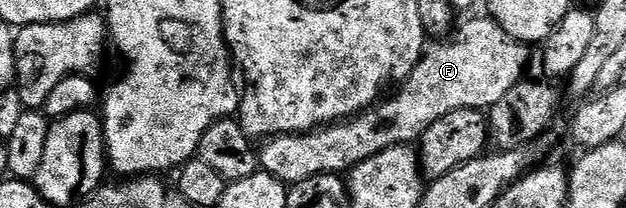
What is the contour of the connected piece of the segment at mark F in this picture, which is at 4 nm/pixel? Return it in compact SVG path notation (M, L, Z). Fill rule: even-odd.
M490 16L475 17L467 21L463 26L456 28L446 39L436 40L426 46L423 58L413 67L406 81L398 86L399 94L380 100L369 109L355 114L354 117L322 126L311 130L310 133L282 133L280 137L268 137L258 146L259 164L262 172L281 179L288 186L301 183L310 177L325 175L326 173L346 174L356 169L365 159L373 159L381 151L385 151L394 145L411 145L418 142L424 131L437 123L441 115L449 115L449 111L461 111L462 109L490 109L509 87L513 87L521 80L529 69L529 62L533 56L532 50L524 42L513 39Z

